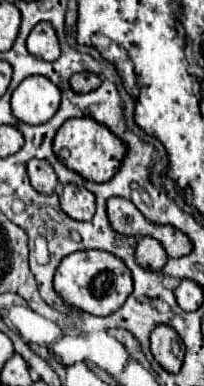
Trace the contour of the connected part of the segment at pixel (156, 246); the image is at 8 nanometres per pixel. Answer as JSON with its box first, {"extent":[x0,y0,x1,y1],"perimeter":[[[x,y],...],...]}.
{"extent":[134,237,168,271],"perimeter":[[[138,237],[134,253],[136,253],[136,263],[142,269],[150,269],[150,271],[160,271],[168,261],[164,247],[152,237]]]}

